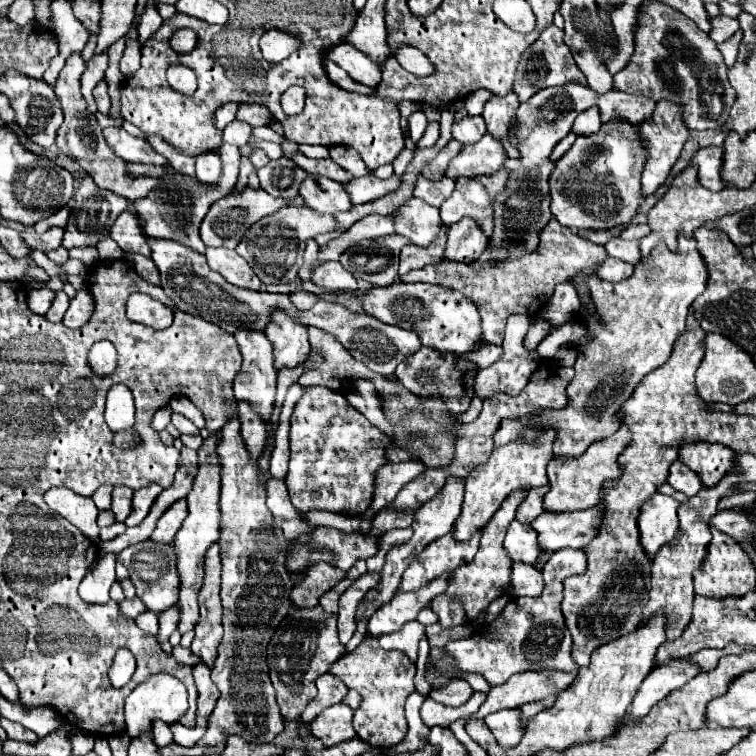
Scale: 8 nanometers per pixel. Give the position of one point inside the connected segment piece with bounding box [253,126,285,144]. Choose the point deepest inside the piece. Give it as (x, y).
(266, 132)

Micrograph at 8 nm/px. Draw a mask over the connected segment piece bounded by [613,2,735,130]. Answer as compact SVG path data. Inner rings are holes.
M645 2L639 8L635 54L627 68L613 76L613 86L619 92L641 94L655 102L675 102L689 130L719 130L735 102L735 90L727 80L727 66L717 44L693 20L659 2Z

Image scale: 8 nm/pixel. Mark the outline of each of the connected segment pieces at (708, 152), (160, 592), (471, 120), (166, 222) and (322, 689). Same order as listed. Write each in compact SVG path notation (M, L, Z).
M707 146L707 148L701 148L693 162L691 164L697 164L699 166L699 184L705 186L707 190L723 190L725 184L721 180L721 164L723 164L723 148L717 148L717 146Z
M145 540L139 544L133 544L131 548L125 548L119 556L119 562L123 562L129 568L129 580L137 588L137 596L147 604L151 612L163 612L165 608L173 606L177 602L179 594L179 574L177 574L177 556L173 544L159 544L153 540Z
M465 116L453 124L453 138L461 144L475 144L485 134L485 120L481 116Z
M223 144L217 154L221 156L223 162L223 172L219 176L217 184L201 184L195 178L183 176L173 172L173 182L171 184L163 184L163 190L155 190L151 194L147 194L141 200L135 200L133 206L137 210L137 214L141 216L143 222L143 234L149 238L163 238L163 240L175 240L199 254L205 254L205 244L199 236L199 224L205 218L205 214L209 212L211 204L217 202L221 196L227 196L235 182L237 182L237 174L239 174L239 148L231 146L231 144Z
M331 674L319 676L317 690L319 690L317 696L307 704L307 708L301 714L303 722L311 722L313 718L317 718L321 714L321 710L325 710L333 704L339 704L347 694L347 686L339 678L335 678L335 676L331 678Z

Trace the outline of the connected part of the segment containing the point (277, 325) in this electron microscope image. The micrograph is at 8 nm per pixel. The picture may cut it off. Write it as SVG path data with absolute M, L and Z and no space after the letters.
M281 312L273 316L273 324L269 324L265 336L273 346L275 372L303 366L309 358L307 328L301 328L301 324L293 324L293 320L289 320L289 316L281 316Z

